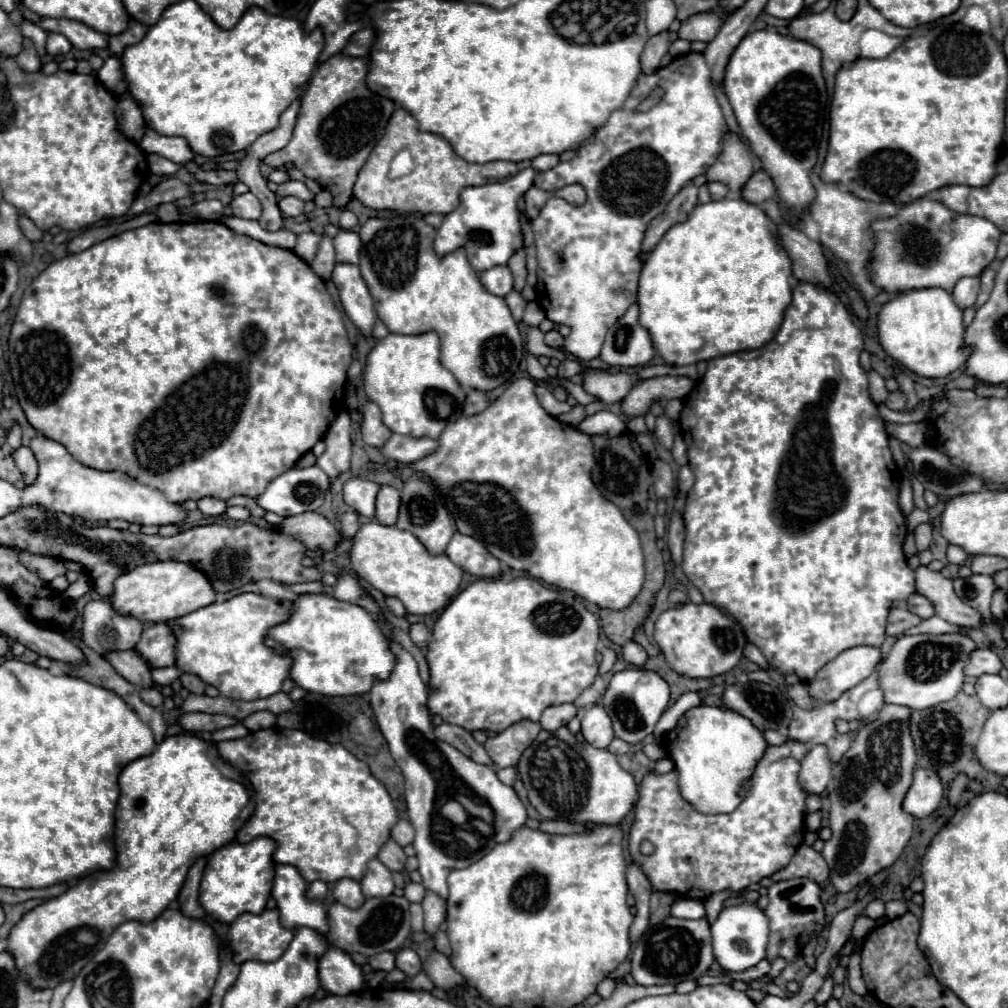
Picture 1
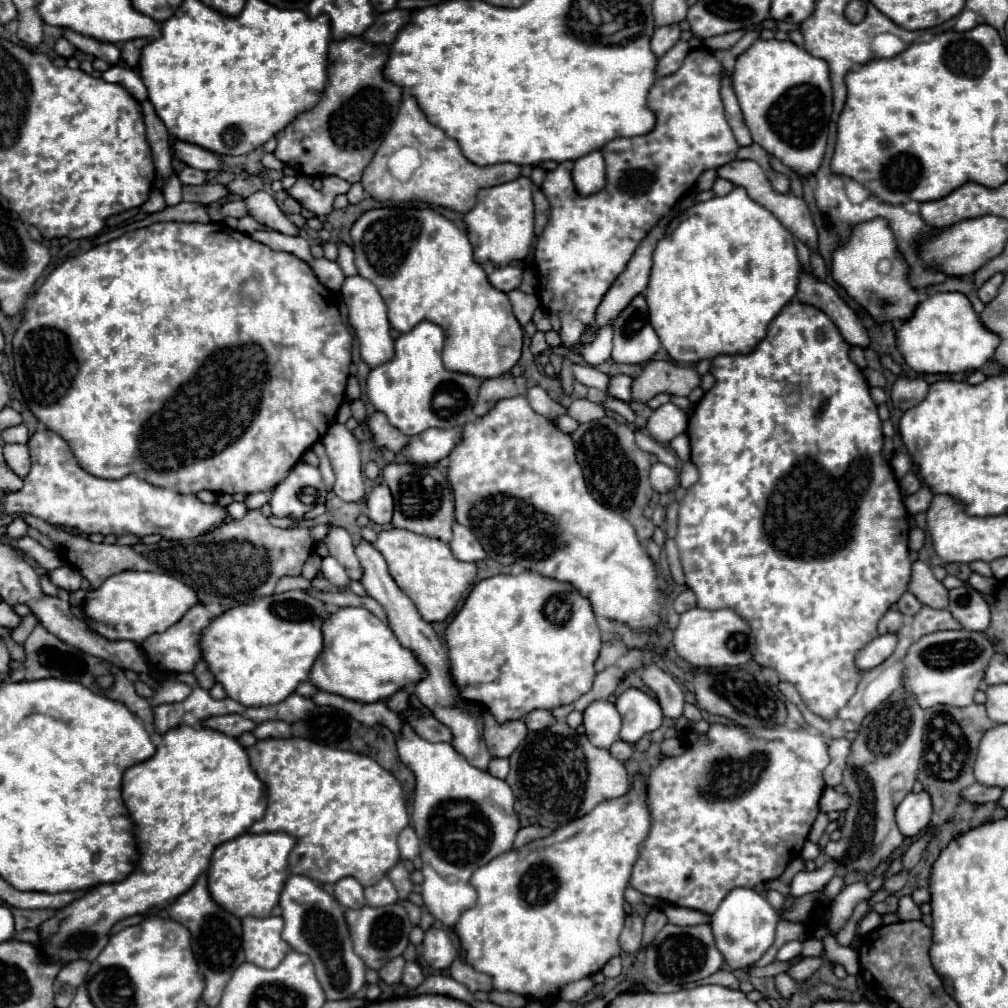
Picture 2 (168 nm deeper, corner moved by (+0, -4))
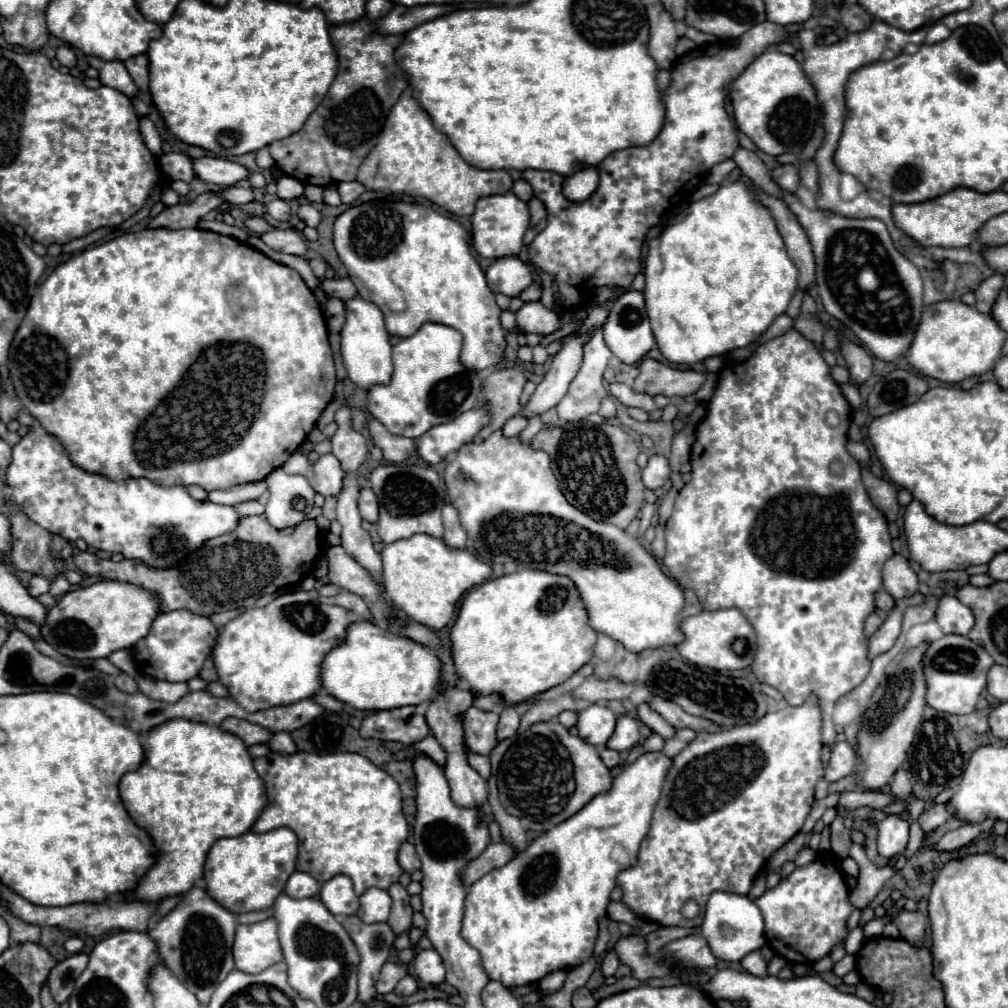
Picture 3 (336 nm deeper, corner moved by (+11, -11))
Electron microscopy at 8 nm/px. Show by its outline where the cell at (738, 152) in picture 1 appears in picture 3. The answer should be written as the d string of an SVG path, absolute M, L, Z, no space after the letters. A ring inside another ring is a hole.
M755 188L755 194L757 194L757 200L773 212L777 228L785 240L787 252L799 270L799 288L807 292L815 284L815 258L805 230L801 228L801 224L797 222L797 218L793 216L793 212L783 200L767 196L757 188Z

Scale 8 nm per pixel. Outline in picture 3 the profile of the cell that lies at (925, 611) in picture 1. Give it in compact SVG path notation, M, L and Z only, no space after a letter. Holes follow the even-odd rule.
M879 590L879 592L875 594L875 604L877 604L877 608L889 612L889 610L895 606L895 600L893 600L885 590Z

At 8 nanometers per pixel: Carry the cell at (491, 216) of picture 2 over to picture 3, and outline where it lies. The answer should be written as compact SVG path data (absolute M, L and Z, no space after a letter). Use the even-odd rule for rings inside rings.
M513 192L487 196L477 202L477 210L471 216L473 224L473 248L477 254L485 258L503 258L511 254L519 254L523 246L523 236L529 226L529 210L523 200L519 200Z

